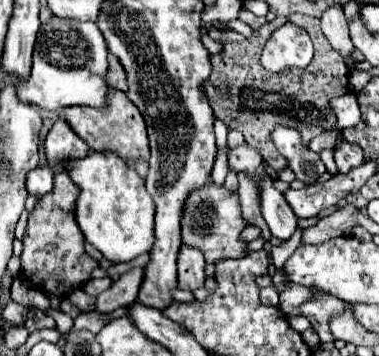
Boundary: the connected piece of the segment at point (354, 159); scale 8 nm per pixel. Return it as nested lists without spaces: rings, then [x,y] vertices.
[[[343,140],[339,146],[335,146],[335,164],[338,172],[345,174],[351,168],[357,168],[363,164],[363,150],[359,144],[351,144]]]

